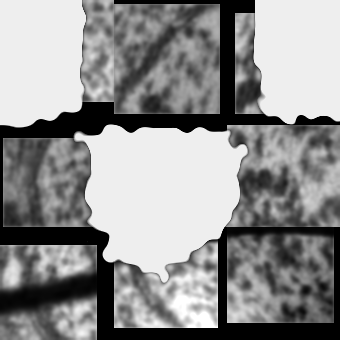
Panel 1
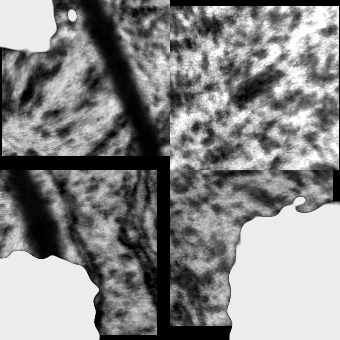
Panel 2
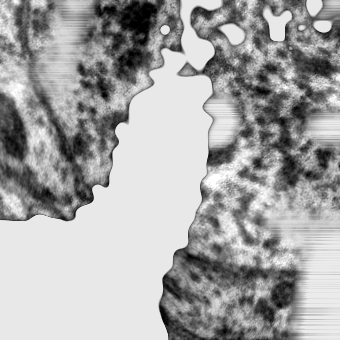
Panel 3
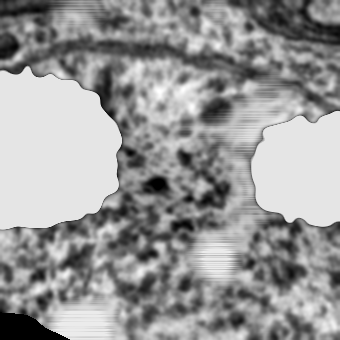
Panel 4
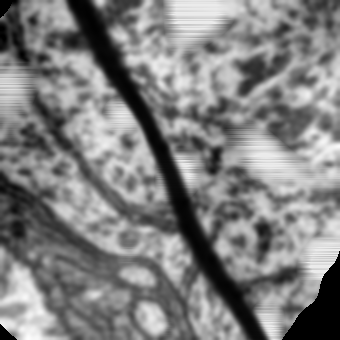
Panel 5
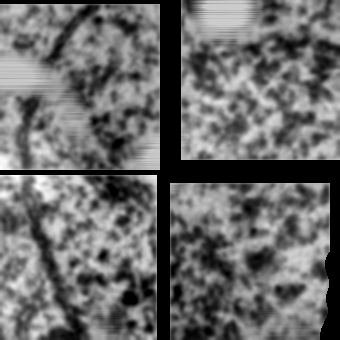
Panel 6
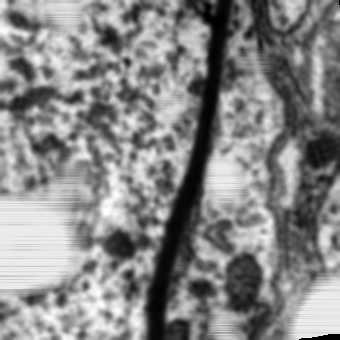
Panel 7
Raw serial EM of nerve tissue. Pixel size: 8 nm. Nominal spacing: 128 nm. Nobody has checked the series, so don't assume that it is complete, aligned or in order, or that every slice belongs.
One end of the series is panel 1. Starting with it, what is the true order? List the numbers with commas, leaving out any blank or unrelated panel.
1, 7, 4, 5, 6, 2, 3

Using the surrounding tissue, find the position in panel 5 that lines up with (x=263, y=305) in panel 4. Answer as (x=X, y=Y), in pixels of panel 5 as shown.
(x=318, y=128)

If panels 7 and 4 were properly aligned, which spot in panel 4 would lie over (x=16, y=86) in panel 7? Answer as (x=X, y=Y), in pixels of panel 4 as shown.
(x=206, y=303)

